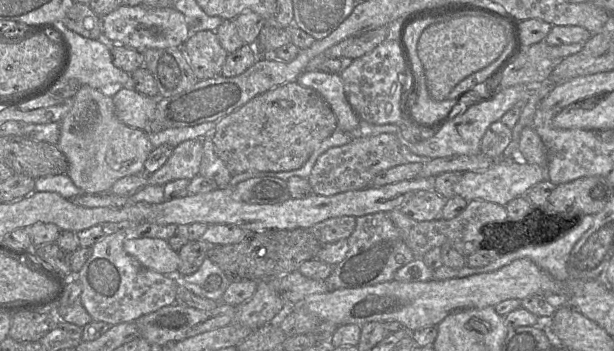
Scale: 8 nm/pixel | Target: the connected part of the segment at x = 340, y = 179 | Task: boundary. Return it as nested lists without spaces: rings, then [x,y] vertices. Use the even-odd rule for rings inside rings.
[[[381,133],[356,138],[345,145],[329,148],[318,157],[307,178],[314,194],[331,196],[369,186],[379,172],[407,163],[400,153],[400,143],[397,135]]]

